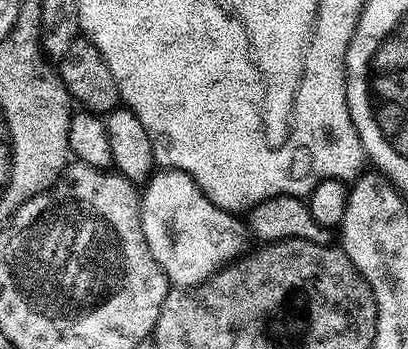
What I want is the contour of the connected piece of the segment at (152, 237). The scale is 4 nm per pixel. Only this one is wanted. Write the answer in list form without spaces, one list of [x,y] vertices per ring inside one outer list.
[[[158,170],[146,181],[140,192],[142,229],[152,250],[152,258],[166,271],[171,285],[190,290],[205,284],[228,264],[247,251],[248,228],[232,212],[214,205],[188,174]]]

